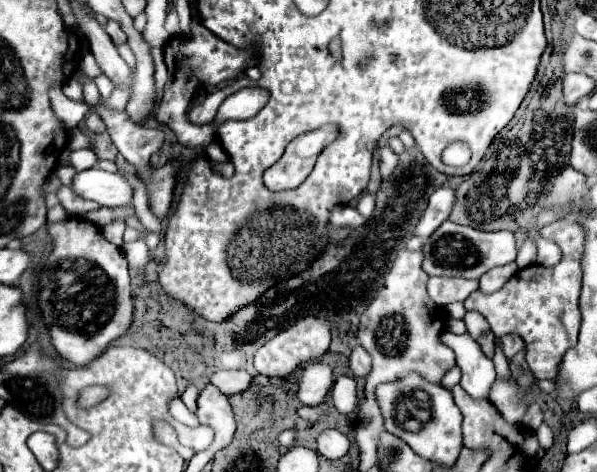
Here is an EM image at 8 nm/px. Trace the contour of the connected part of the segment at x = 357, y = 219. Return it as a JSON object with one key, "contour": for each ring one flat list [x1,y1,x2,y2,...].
{"contour":[[337,206,334,208,330,223,337,227,350,227,356,229,366,225,366,220,355,207,351,206]]}

